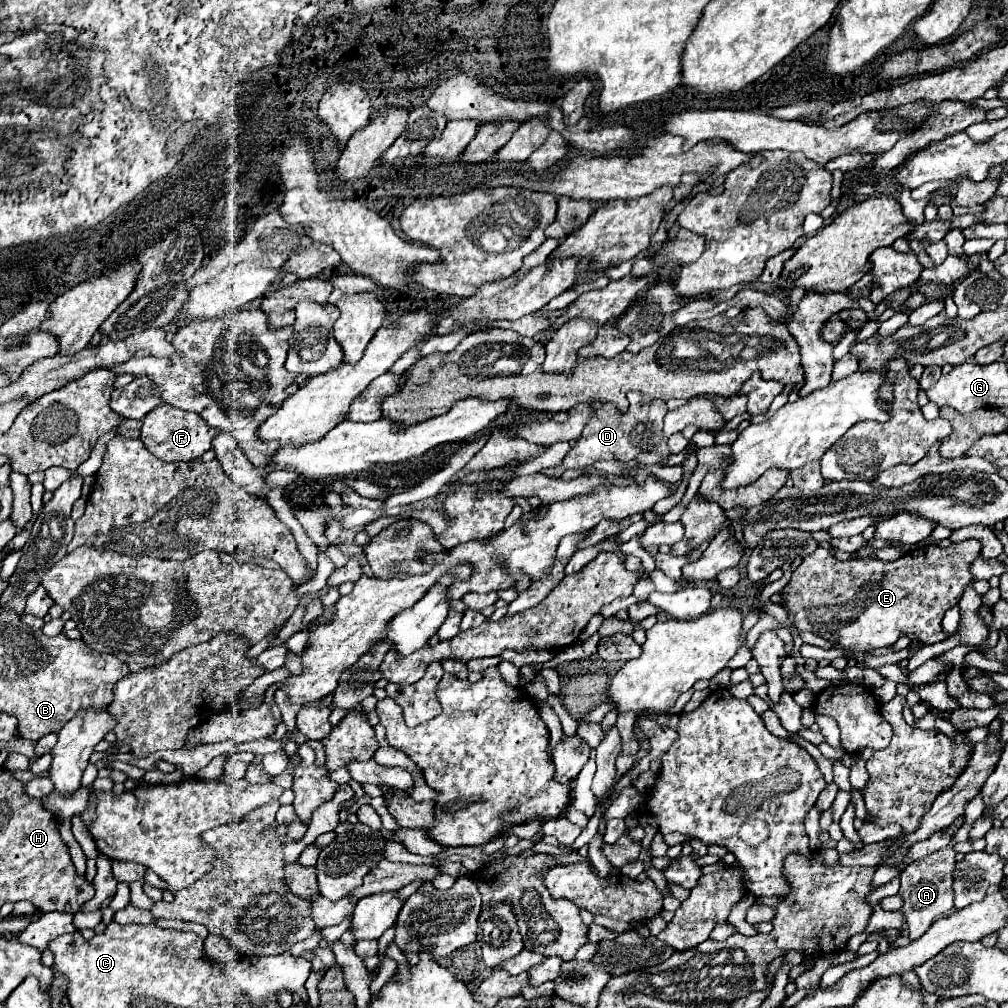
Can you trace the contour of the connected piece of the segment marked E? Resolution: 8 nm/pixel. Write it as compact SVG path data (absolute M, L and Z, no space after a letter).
M975 538L951 546L931 544L919 550L911 550L895 562L881 562L873 558L851 558L847 562L839 562L831 556L831 552L827 552L827 548L819 548L811 556L803 558L789 584L781 590L783 608L789 610L789 614L795 618L795 626L835 642L837 648L849 654L891 646L903 634L913 640L933 644L947 638L947 634L941 630L941 618L953 604L959 602L965 586L973 582L969 566L979 552L981 542Z

